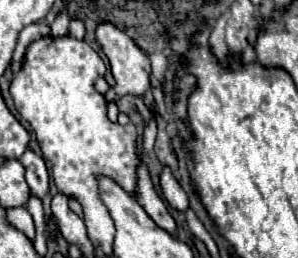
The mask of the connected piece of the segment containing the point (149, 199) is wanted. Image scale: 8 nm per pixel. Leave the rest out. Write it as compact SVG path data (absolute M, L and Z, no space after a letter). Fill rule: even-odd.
M141 158L141 166L139 166L137 174L139 174L139 180L137 180L137 202L145 208L145 212L153 218L153 222L157 226L161 226L165 232L169 232L169 234L175 236L177 224L175 224L173 216L167 212L167 208L165 208L163 200L159 198L159 194L155 192L143 158Z

